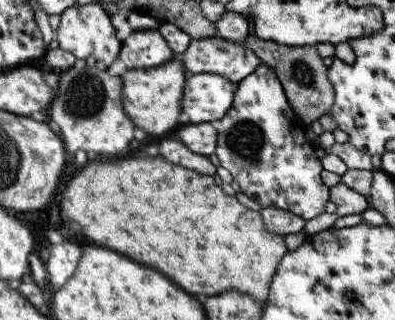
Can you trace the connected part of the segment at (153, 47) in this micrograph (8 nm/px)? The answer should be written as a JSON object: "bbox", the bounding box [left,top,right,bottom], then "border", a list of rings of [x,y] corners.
{"bbox":[118,29,177,69],"border":[[[157,29],[134,31],[129,38],[123,40],[118,54],[128,69],[156,67],[177,55]]]}

